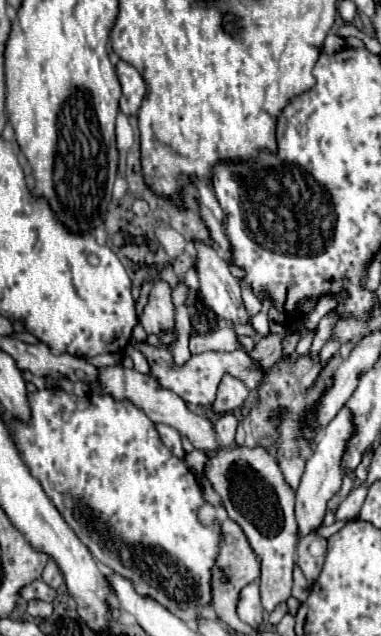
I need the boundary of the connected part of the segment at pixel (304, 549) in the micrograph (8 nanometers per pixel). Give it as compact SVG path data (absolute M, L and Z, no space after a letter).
M312 533L298 541L298 565L310 585L314 583L314 579L318 579L324 557L326 557L326 539L324 537Z

